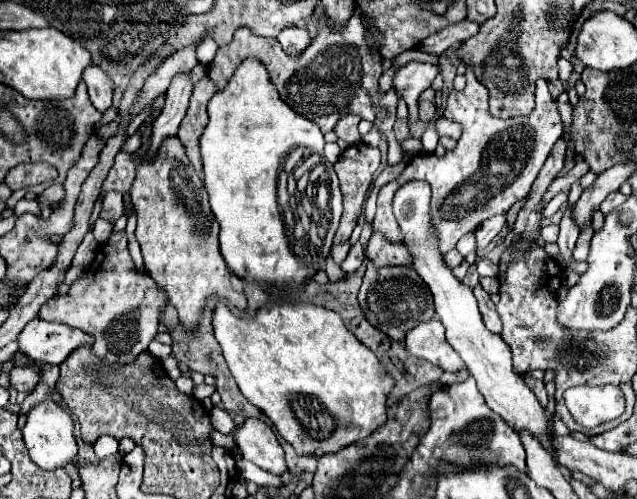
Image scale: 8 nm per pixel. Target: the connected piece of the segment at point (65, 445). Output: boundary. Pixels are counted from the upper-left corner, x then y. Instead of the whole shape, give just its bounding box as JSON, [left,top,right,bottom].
[23,401,79,471]

